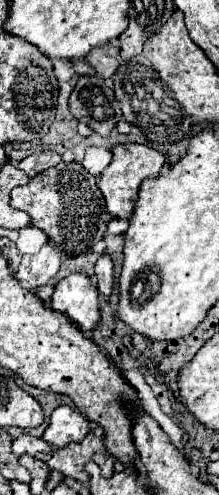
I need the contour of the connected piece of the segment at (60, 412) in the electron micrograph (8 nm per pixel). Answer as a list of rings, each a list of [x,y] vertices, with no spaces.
[[[58,406],[52,412],[50,426],[44,432],[44,440],[58,448],[68,446],[70,442],[82,442],[90,432],[88,418],[70,406]]]

